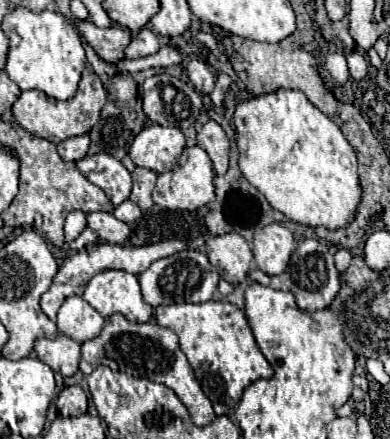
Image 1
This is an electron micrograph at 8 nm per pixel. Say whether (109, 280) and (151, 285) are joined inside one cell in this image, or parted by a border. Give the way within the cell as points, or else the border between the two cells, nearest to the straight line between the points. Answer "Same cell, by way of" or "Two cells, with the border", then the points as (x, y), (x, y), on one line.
Two cells, with the border (138, 276), (138, 281), (142, 290), (144, 301), (146, 301), (148, 305), (151, 305), (154, 311)

